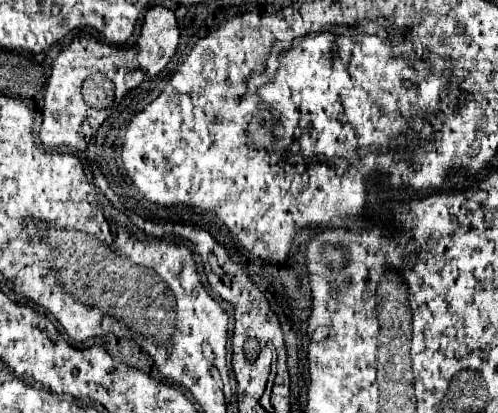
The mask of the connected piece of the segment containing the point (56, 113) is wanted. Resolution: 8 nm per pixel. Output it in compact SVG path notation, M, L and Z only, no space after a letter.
M62 51L62 55L56 59L56 67L48 79L46 87L46 99L44 99L44 109L42 109L42 129L40 129L40 139L46 147L52 145L64 145L72 147L76 151L86 149L86 141L90 139L90 133L96 131L98 125L104 123L108 117L106 111L96 111L88 107L80 95L82 79L86 79L92 71L84 71L84 63L76 63L76 59L68 59L72 51Z

